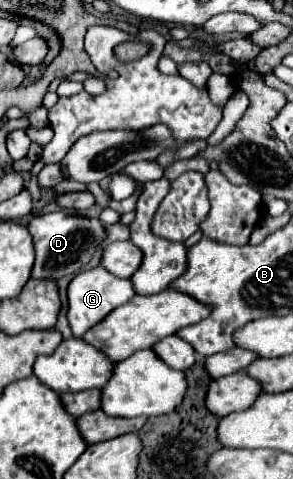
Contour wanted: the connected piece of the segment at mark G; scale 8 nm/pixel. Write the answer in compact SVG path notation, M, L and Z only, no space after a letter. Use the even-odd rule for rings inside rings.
M102 266L76 274L76 278L68 286L68 304L70 304L68 322L70 322L74 336L78 336L78 338L84 336L84 332L88 332L94 324L102 322L114 308L126 304L134 294L136 292L132 288L132 280L118 278Z

